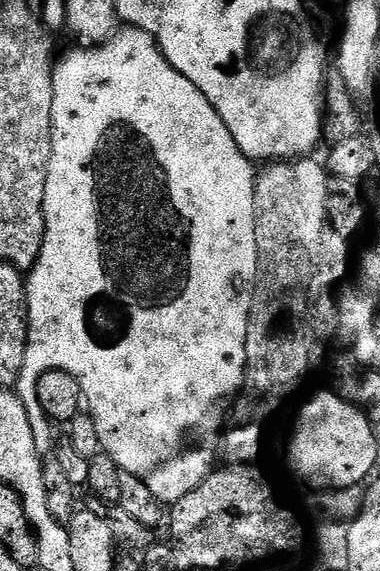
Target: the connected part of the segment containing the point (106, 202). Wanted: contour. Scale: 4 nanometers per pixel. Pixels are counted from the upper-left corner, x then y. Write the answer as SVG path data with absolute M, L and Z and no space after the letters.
M125 26L117 30L111 37L103 40L99 45L84 45L81 51L72 51L64 60L55 64L52 73L52 84L54 85L54 101L52 102L52 152L50 153L50 165L46 177L46 193L44 194L44 244L36 264L30 268L26 275L26 286L28 288L28 354L22 361L22 376L28 381L35 380L45 369L62 369L70 373L78 381L80 394L86 400L87 414L92 416L94 425L98 429L98 441L101 448L120 467L121 471L134 473L142 481L146 481L146 489L154 493L154 497L161 505L177 503L186 493L196 488L204 478L213 470L212 455L195 447L196 435L208 431L220 419L220 406L224 402L240 394L246 378L246 333L248 332L248 314L252 308L252 295L255 293L256 279L259 276L258 246L255 241L255 215L254 195L256 187L257 168L253 160L246 158L242 149L230 137L230 129L226 129L226 121L218 117L214 105L206 101L204 94L178 69L174 69L170 61L161 53L156 46L156 39L143 31L141 27Z

